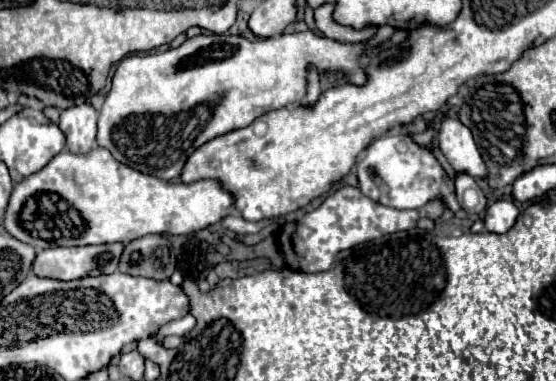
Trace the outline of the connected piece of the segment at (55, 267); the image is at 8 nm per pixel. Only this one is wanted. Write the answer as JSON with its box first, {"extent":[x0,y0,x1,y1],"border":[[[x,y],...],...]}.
{"extent":[33,244,123,282],"border":[[[123,244],[77,246],[77,248],[47,248],[37,252],[33,274],[61,282],[79,280],[91,274],[113,274],[117,270]]]}

